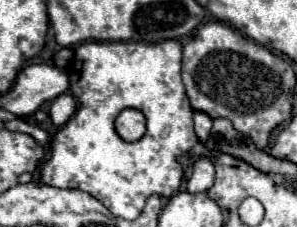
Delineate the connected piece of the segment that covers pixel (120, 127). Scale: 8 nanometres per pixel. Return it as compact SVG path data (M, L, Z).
M124 109L115 119L115 129L123 141L139 141L145 135L145 117L137 109Z

